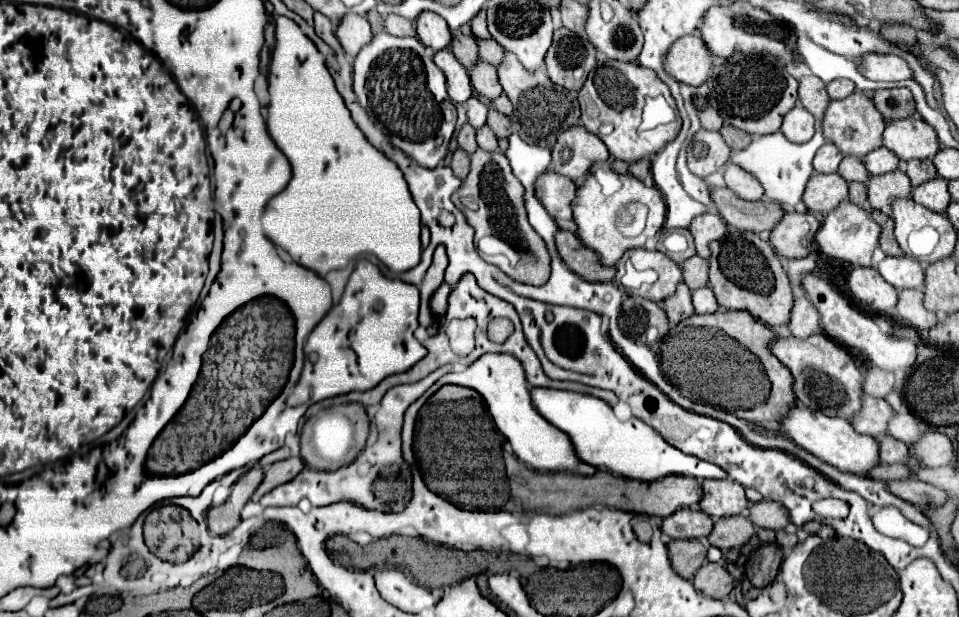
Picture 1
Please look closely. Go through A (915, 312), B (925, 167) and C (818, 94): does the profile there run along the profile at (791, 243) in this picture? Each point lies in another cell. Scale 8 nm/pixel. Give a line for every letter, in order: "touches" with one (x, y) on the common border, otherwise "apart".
A: apart
B: apart
C: apart

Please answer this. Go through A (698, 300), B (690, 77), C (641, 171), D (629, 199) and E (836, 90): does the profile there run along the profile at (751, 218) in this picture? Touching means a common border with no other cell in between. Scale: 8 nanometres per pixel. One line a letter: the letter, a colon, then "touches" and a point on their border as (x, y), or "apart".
A: apart
B: apart
C: apart
D: apart
E: apart

